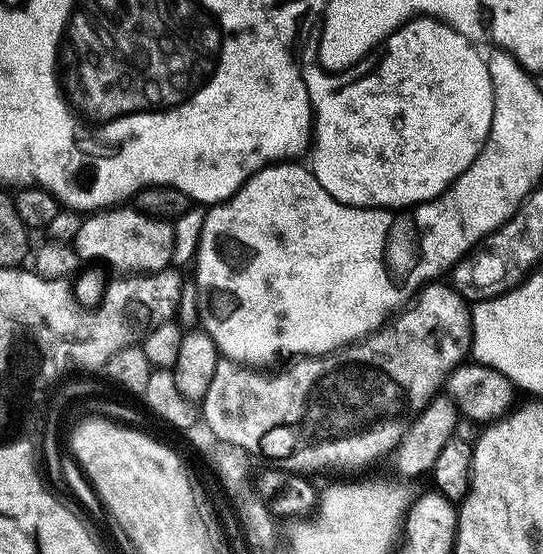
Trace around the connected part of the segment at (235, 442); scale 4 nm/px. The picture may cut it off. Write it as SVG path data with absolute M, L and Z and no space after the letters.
M299 357L287 366L291 365L276 375L266 375L263 372L266 370L220 358L217 373L213 373L213 381L209 384L209 393L205 393L201 400L202 422L203 419L207 422L208 429L219 438L220 444L255 453L259 449L259 439L263 439L263 431L271 431L275 423L291 423L291 419L299 419L311 383L327 371L329 364Z

